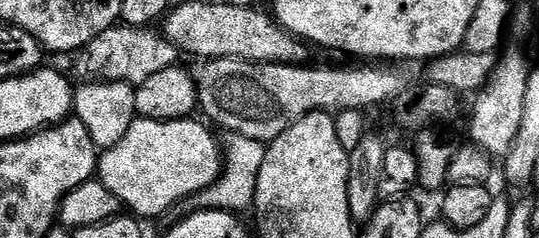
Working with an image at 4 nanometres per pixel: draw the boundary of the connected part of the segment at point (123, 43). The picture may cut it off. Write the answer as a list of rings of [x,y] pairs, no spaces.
[[[118,24],[107,32],[95,36],[88,46],[76,55],[77,74],[86,83],[127,82],[136,88],[142,86],[151,76],[156,76],[167,68],[178,65],[179,51],[171,44],[164,33],[144,26]]]

